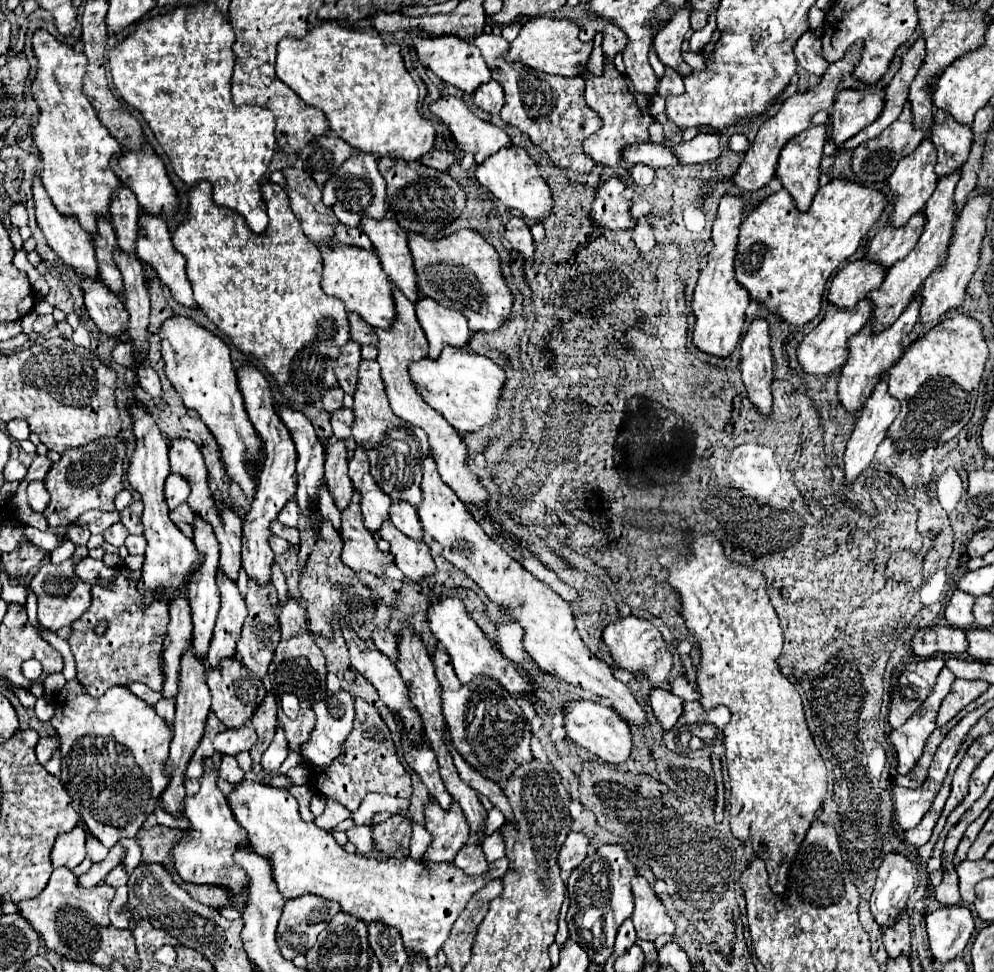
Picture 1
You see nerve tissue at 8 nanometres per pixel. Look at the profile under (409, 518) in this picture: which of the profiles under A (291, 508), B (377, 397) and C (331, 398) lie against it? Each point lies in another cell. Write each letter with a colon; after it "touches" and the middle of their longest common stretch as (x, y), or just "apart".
A: apart
B: touches (405, 501)
C: apart

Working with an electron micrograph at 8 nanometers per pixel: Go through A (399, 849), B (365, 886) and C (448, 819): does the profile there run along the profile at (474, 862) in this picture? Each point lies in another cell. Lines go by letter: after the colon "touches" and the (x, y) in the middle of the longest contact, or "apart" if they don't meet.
A: apart
B: touches (468, 873)
C: touches (458, 851)

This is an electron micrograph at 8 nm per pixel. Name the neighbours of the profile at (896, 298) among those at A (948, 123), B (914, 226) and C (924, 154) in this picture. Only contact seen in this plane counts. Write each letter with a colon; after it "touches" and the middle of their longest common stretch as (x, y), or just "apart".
A: touches (950, 173)
B: touches (915, 244)
C: touches (932, 193)

